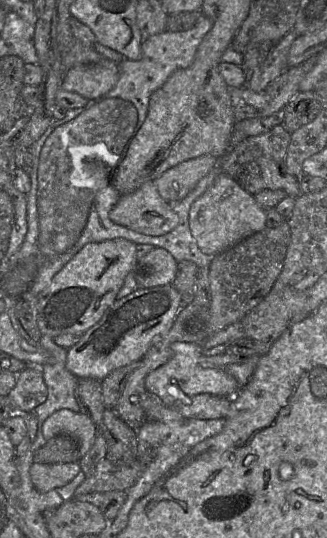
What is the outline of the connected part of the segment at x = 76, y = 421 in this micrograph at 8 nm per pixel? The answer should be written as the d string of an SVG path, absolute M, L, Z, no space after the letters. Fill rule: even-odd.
M69 409L55 412L43 424L43 435L46 441L57 435L67 434L77 441L81 457L92 448L97 433L98 427L89 415Z

